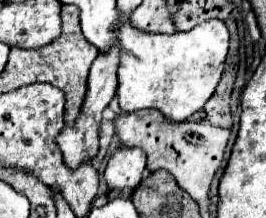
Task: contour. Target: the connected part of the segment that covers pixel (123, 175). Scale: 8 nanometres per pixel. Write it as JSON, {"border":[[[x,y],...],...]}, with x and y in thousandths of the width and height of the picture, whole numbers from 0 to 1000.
{"border":[[[447,674],[402,766],[395,766],[395,830],[410,867],[508,867],[545,784],[545,702],[523,674]]]}

